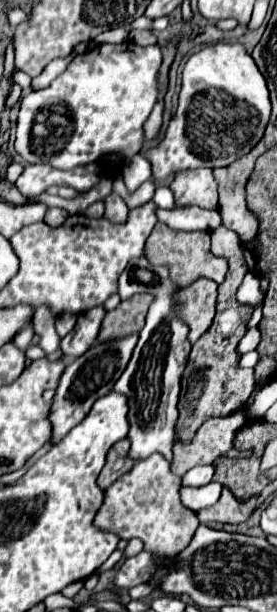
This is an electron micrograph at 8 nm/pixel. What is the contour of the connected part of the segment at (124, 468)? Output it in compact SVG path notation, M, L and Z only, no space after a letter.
M121 439L109 449L107 463L105 463L105 467L97 479L101 489L115 483L115 479L119 479L123 473L127 473L135 465L135 461L127 457L127 451L129 451L129 439Z

